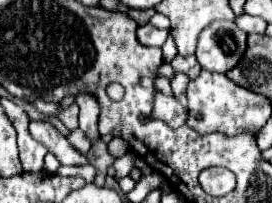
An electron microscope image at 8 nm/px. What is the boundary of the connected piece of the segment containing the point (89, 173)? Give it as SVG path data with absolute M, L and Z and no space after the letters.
M85 164L85 166L61 166L57 170L59 176L81 176L85 182L93 182L95 180L95 166Z

